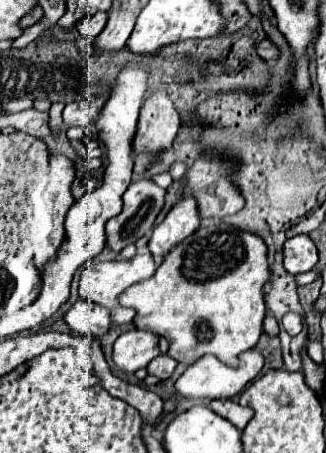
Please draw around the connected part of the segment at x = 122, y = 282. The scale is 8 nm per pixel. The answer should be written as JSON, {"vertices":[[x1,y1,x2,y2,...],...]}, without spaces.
{"vertices":[[136,255,134,259,130,261,106,261,106,263,98,263,98,265,92,265,88,269,82,271,82,277,80,277,80,295,92,303,98,303,102,307,106,307,110,311,110,317,114,323,130,323,134,319,134,309,124,309,122,305,118,305,118,295,128,289,130,285,138,283,138,281,144,281,148,277,152,277,156,271,156,265,148,255]]}

